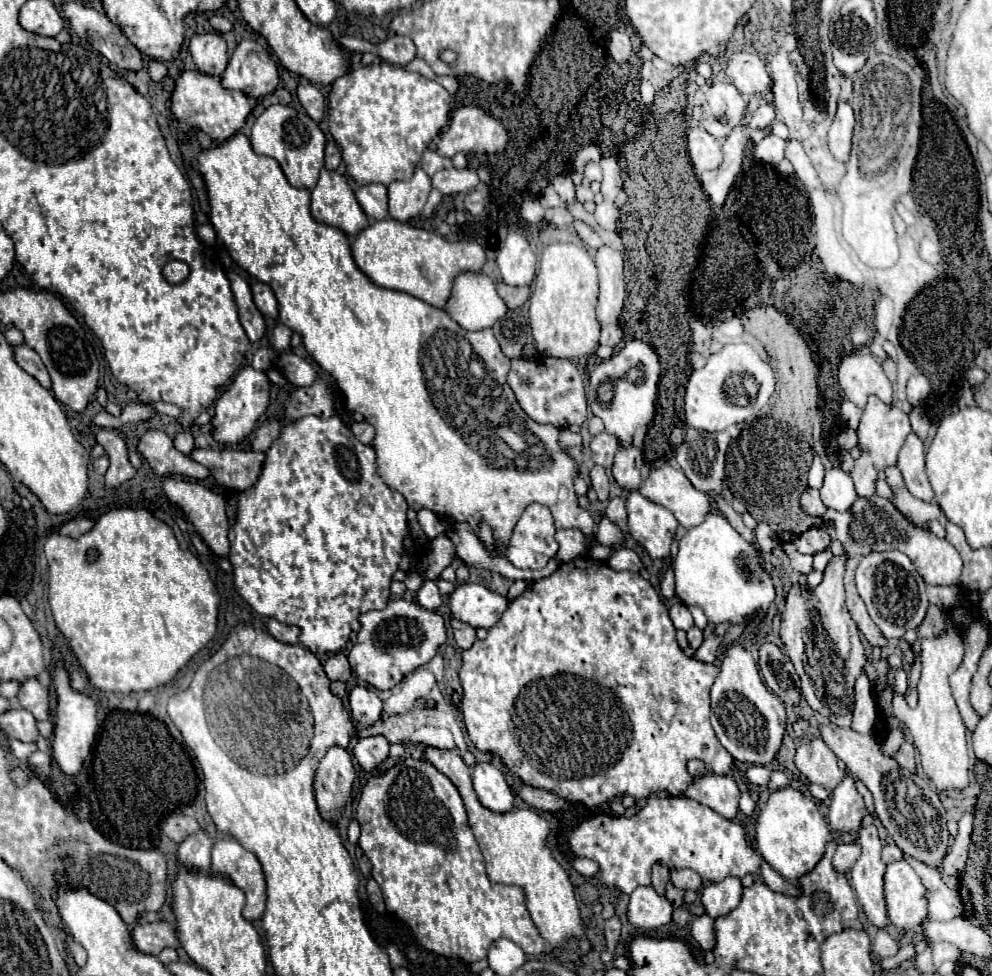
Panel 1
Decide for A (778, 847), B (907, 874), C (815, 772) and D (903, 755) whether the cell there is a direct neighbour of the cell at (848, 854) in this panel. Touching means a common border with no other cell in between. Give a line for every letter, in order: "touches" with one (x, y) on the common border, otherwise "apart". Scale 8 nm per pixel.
A: touches (848, 843)
B: apart
C: apart
D: apart

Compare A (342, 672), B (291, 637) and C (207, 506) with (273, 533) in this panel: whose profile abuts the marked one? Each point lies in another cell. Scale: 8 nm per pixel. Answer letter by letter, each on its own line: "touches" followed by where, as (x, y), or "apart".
A: touches (332, 653)
B: touches (289, 624)
C: touches (228, 539)

